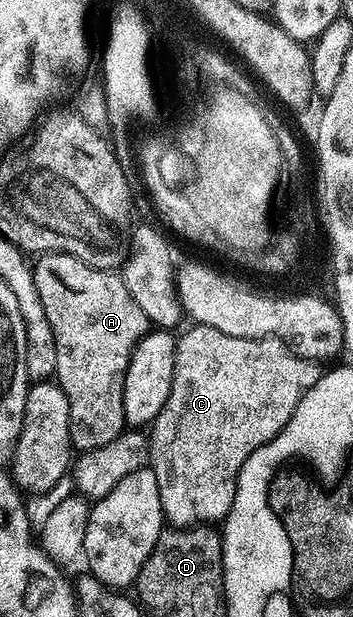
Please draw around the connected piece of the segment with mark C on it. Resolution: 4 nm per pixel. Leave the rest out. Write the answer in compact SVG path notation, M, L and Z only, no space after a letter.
M211 326L189 327L177 339L178 347L174 353L174 371L172 372L172 388L168 392L168 400L164 400L164 408L160 408L160 416L149 427L148 441L150 443L150 456L148 465L156 472L156 484L160 487L160 504L162 505L162 517L171 527L185 528L188 526L201 526L203 524L218 524L225 519L227 512L232 508L232 500L236 496L238 487L238 473L244 468L248 456L256 452L264 444L268 444L288 424L292 412L300 404L300 400L316 383L322 379L324 370L319 363L302 358L294 354L278 338L269 336L264 338L241 338L240 336L228 336L224 332L216 332Z

